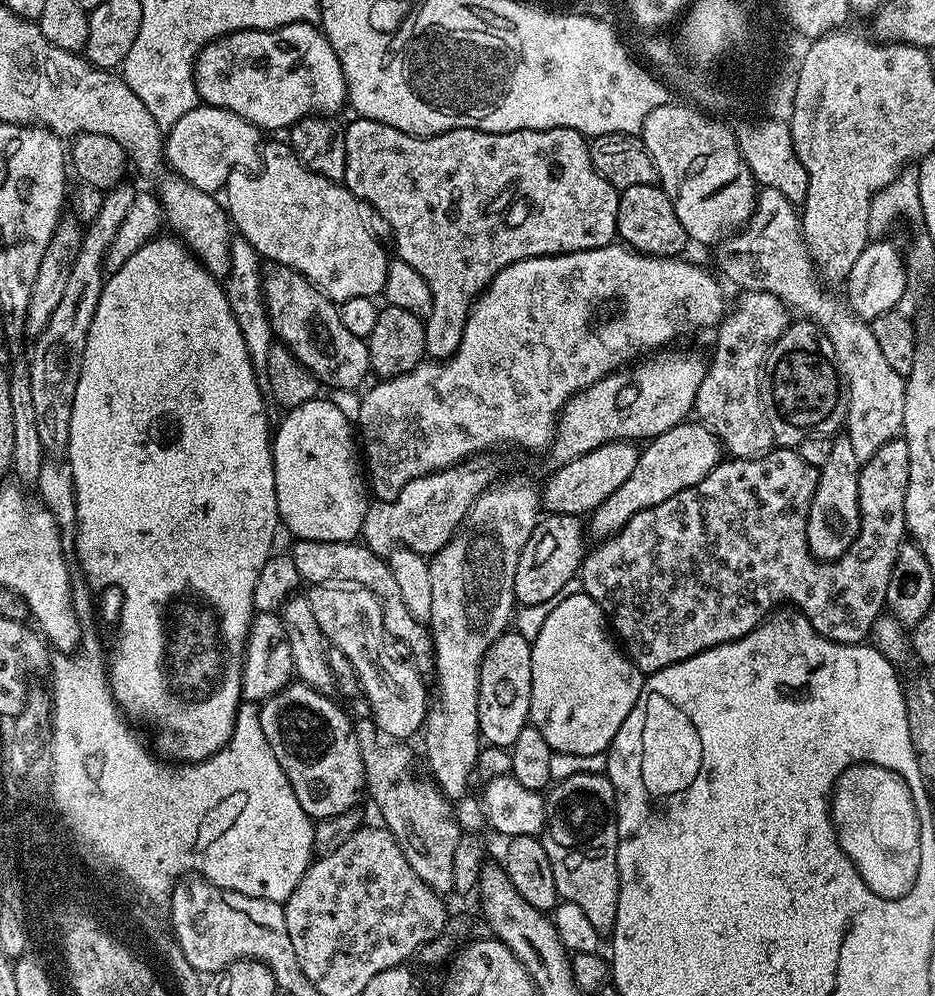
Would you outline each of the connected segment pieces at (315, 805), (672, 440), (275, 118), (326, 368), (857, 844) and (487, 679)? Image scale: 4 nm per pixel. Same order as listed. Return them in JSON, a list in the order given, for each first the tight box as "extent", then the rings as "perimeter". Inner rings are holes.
[{"extent":[259,682,366,821],"perimeter":[[[290,682],[286,687],[276,692],[273,696],[268,697],[259,705],[260,721],[262,722],[262,734],[266,734],[266,742],[270,742],[270,750],[274,750],[274,758],[278,758],[278,766],[282,766],[282,770],[286,774],[286,778],[290,778],[290,786],[294,790],[294,794],[298,798],[298,802],[302,806],[302,810],[306,810],[306,814],[311,816],[313,821],[331,820],[333,816],[340,816],[343,812],[351,812],[357,807],[356,803],[360,800],[360,792],[365,791],[366,781],[364,779],[364,763],[362,762],[362,754],[358,746],[358,738],[353,721],[348,721],[348,716],[335,704],[332,696],[323,696],[314,691],[310,686],[299,682]]]},{"extent":[587,422,721,541],"perimeter":[[[685,422],[666,430],[666,434],[658,434],[643,445],[630,478],[626,478],[626,482],[622,482],[622,486],[618,486],[618,490],[614,490],[614,494],[610,494],[610,498],[587,517],[587,535],[596,536],[597,541],[615,536],[630,518],[634,518],[634,514],[658,506],[658,502],[666,502],[666,498],[674,498],[674,494],[702,482],[721,459],[719,438],[699,422]]]},{"extent":[196,24,348,132],"perimeter":[[[291,24],[269,32],[246,30],[232,32],[212,40],[196,56],[196,89],[203,103],[230,110],[255,128],[276,132],[287,130],[308,116],[331,117],[348,98],[346,78],[338,62],[338,54],[330,46],[323,31],[314,24]]]},{"extent":[262,263,370,389],"perimeter":[[[269,263],[263,269],[262,275],[264,304],[268,309],[269,322],[272,323],[275,339],[286,345],[294,354],[294,358],[302,366],[310,369],[321,385],[328,384],[329,389],[359,389],[361,387],[359,384],[370,376],[368,346],[361,337],[350,334],[350,330],[346,330],[346,326],[342,326],[339,307],[321,288],[311,284],[301,272],[297,272],[290,266]]]},{"extent":[830,764,918,899],"perimeter":[[[852,764],[830,794],[832,825],[844,853],[880,897],[896,899],[909,892],[918,866],[918,836],[913,789],[896,771],[877,764]]]},{"extent":[478,630,532,749],"perimeter":[[[506,630],[486,650],[478,682],[478,726],[485,745],[511,749],[518,733],[529,727],[530,686],[532,685],[532,645],[522,634]]]}]

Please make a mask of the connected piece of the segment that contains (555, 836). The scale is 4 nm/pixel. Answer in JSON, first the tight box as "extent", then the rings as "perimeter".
{"extent":[542,772,620,934],"perimeter":[[[598,772],[574,774],[574,778],[555,781],[547,789],[544,808],[548,811],[548,818],[544,822],[542,839],[546,854],[550,858],[550,866],[554,870],[557,897],[561,901],[569,900],[574,902],[574,906],[579,906],[586,914],[586,919],[593,924],[594,930],[602,934],[611,933],[614,918],[618,918],[618,890],[620,889],[620,875],[616,861],[618,826],[614,786],[608,781],[607,775]]]}

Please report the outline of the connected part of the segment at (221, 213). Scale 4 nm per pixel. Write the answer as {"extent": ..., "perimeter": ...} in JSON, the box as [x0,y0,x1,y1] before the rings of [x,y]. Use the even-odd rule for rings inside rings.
{"extent":[158,174,234,278],"perimeter":[[[167,174],[160,180],[158,195],[167,227],[178,237],[181,244],[208,269],[211,276],[224,278],[231,269],[231,244],[234,237],[230,217],[225,205],[216,201],[210,192],[203,192],[186,182],[181,176]]]}

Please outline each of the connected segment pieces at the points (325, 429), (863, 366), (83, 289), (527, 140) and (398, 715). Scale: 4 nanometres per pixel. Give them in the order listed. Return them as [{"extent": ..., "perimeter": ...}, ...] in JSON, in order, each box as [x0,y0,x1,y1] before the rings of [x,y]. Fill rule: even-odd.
[{"extent":[272,398,370,542],"perimeter":[[[317,398],[302,402],[302,406],[287,409],[284,421],[275,425],[272,436],[272,461],[276,501],[283,527],[293,532],[296,540],[318,542],[346,542],[356,540],[362,530],[364,515],[370,503],[370,488],[362,471],[362,460],[358,455],[358,440],[354,435],[354,424],[332,404],[331,399]]]},{"extent":[715,188,906,463],"perimeter":[[[760,188],[756,193],[756,209],[748,223],[715,249],[716,264],[721,272],[719,275],[732,284],[741,284],[741,289],[768,292],[778,298],[797,317],[823,331],[824,337],[834,346],[837,358],[852,356],[842,364],[848,405],[846,435],[854,446],[857,460],[864,463],[883,444],[897,439],[903,429],[906,380],[898,374],[898,370],[894,370],[894,366],[890,366],[890,362],[886,362],[886,358],[880,356],[882,350],[874,339],[871,327],[841,297],[839,300],[831,296],[828,293],[831,291],[817,279],[812,260],[808,257],[808,247],[800,232],[800,216],[792,212],[795,212],[794,205],[778,194],[778,190]]]},{"extent":[28,182,138,458],"perimeter":[[[121,182],[104,192],[102,208],[84,228],[84,237],[72,263],[72,272],[66,278],[66,290],[54,314],[50,314],[50,322],[46,322],[42,334],[35,337],[33,344],[36,345],[28,360],[38,435],[45,453],[52,458],[63,457],[68,450],[70,414],[74,410],[74,390],[78,390],[86,334],[90,334],[90,322],[94,322],[94,310],[98,310],[98,298],[106,279],[104,256],[110,242],[114,242],[114,234],[118,234],[118,226],[122,226],[122,218],[126,218],[126,210],[130,210],[138,191],[137,185],[128,183]]]},{"extent":[342,119,620,360],"perimeter":[[[353,119],[352,125],[344,128],[344,137],[346,138],[346,174],[342,181],[345,188],[351,190],[359,200],[364,200],[367,204],[371,204],[376,209],[379,219],[384,220],[392,227],[392,236],[396,239],[396,252],[394,248],[395,259],[406,262],[406,266],[414,266],[414,270],[418,270],[418,274],[422,274],[422,278],[426,278],[426,286],[430,286],[430,294],[432,295],[432,309],[430,314],[424,320],[424,350],[425,353],[433,360],[448,360],[458,350],[460,339],[462,338],[462,330],[464,323],[468,317],[468,311],[476,303],[476,297],[487,288],[488,284],[497,274],[506,266],[510,266],[514,262],[522,262],[526,258],[534,258],[535,256],[561,256],[563,252],[581,252],[582,250],[590,250],[591,248],[605,248],[608,244],[613,243],[617,239],[616,223],[618,222],[618,202],[620,201],[620,192],[610,182],[606,182],[606,178],[602,178],[602,174],[598,174],[598,170],[594,170],[594,166],[590,162],[590,154],[588,153],[589,141],[578,130],[570,130],[569,128],[547,128],[546,130],[514,130],[513,132],[483,132],[482,130],[474,130],[473,128],[455,128],[449,132],[443,132],[437,136],[411,136],[402,130],[394,130],[394,126],[386,126],[382,122],[374,122],[373,120]]]},{"extent":[306,584,430,742],"perimeter":[[[318,584],[307,589],[306,595],[310,606],[314,610],[314,618],[318,618],[318,626],[324,632],[324,639],[328,641],[329,645],[338,650],[342,650],[342,654],[346,654],[346,658],[350,658],[350,666],[354,666],[356,671],[356,677],[360,683],[360,691],[362,693],[363,699],[368,699],[368,704],[372,707],[372,713],[370,713],[371,719],[374,721],[377,728],[380,729],[381,733],[385,737],[391,738],[396,742],[404,742],[409,738],[407,736],[412,736],[421,731],[424,726],[424,718],[428,714],[428,709],[430,707],[430,692],[424,689],[424,680],[422,677],[421,669],[417,668],[415,663],[411,659],[405,658],[405,660],[396,660],[396,648],[398,649],[397,641],[394,639],[391,632],[388,631],[386,625],[384,625],[384,611],[380,605],[380,599],[374,595],[370,590],[361,588],[359,586],[345,586],[344,584]]]}]

